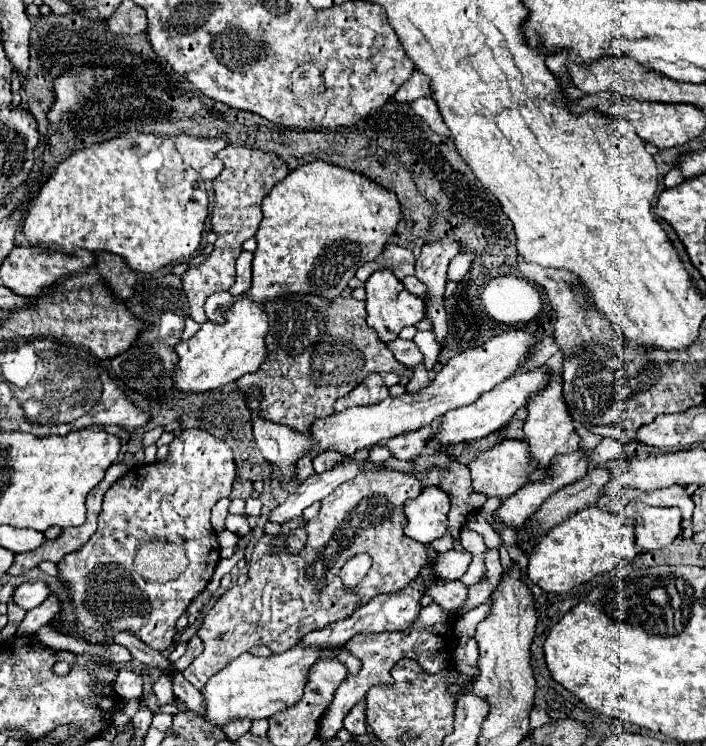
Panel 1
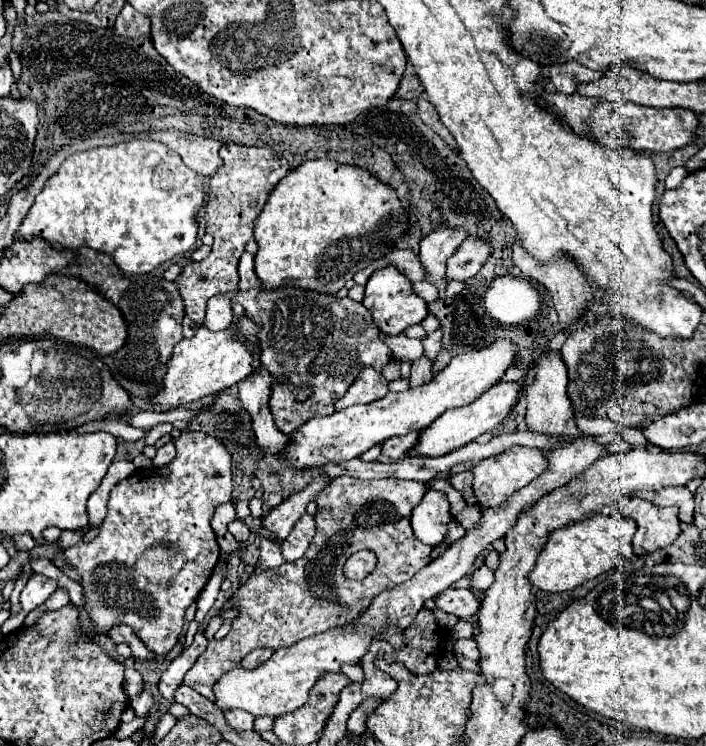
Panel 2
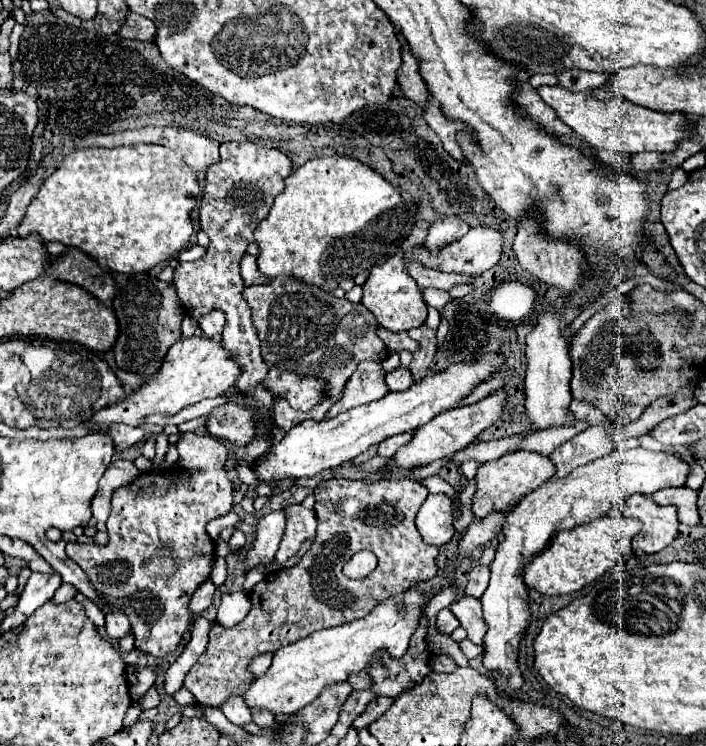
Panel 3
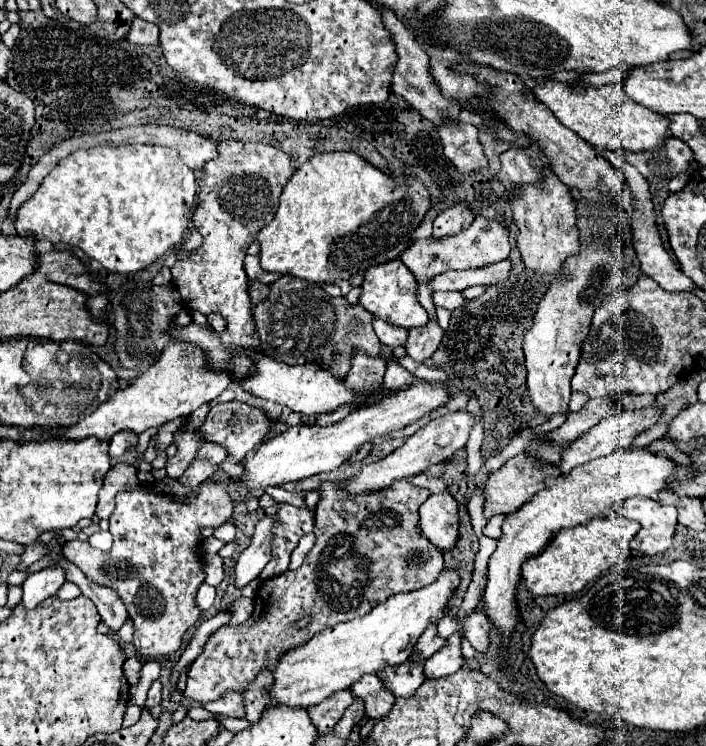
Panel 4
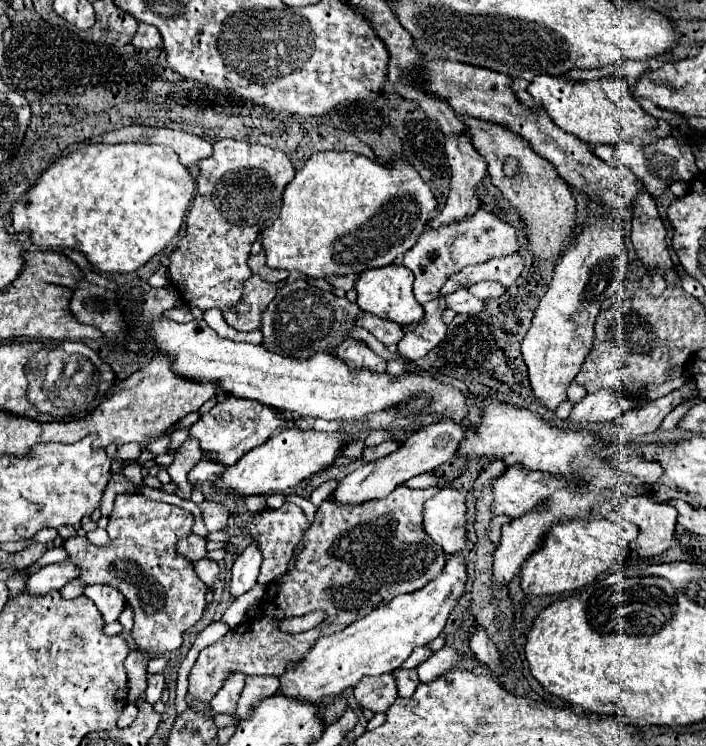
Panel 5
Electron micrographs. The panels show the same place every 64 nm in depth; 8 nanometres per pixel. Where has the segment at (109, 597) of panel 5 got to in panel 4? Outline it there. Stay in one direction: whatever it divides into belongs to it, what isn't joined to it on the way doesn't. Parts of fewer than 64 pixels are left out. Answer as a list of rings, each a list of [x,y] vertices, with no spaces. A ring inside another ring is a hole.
[[[58,556],[58,560],[54,564],[64,568],[66,580],[74,582],[82,590],[82,594],[94,602],[94,606],[98,608],[98,614],[104,620],[104,624],[112,630],[112,634],[116,634],[124,626],[124,622],[128,620],[128,612],[126,612],[124,604],[118,600],[116,592],[112,592],[110,588],[104,588],[104,586],[98,586],[98,584],[90,582],[84,576],[84,572],[76,564],[66,560],[64,556]]]

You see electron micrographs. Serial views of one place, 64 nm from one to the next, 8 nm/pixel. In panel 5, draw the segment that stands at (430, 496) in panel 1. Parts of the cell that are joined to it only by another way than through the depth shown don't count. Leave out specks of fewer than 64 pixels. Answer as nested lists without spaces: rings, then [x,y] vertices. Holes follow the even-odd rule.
[[[444,486],[424,504],[424,530],[446,554],[454,554],[466,544],[464,502],[466,498],[460,492]]]

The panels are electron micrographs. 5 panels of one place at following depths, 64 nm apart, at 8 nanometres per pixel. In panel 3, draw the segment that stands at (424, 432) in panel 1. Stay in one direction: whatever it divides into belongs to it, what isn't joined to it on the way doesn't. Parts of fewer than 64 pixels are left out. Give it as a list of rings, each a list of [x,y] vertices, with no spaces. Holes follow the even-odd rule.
[[[406,432],[406,434],[398,434],[398,436],[392,436],[388,440],[384,440],[380,446],[378,446],[378,456],[386,456],[386,458],[392,458],[396,454],[398,448],[402,448],[404,444],[408,444],[412,440],[412,432]]]

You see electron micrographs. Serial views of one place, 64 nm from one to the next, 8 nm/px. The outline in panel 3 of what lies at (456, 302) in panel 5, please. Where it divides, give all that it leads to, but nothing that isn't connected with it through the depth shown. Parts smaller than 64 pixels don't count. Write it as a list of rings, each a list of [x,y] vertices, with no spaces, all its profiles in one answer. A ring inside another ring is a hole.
[[[422,288],[422,298],[426,300],[428,306],[434,306],[434,308],[442,308],[446,302],[450,302],[452,298],[448,296],[448,292],[444,290],[436,290],[436,288]]]

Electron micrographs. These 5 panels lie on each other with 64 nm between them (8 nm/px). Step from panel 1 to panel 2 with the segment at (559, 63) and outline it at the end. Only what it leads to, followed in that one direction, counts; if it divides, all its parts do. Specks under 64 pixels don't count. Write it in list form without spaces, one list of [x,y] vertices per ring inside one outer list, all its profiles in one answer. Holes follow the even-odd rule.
[[[566,62],[566,64],[552,64],[548,68],[548,76],[558,92],[572,94],[576,92],[576,78],[588,82],[600,78],[600,72],[594,72],[586,66],[578,66],[576,62]]]

